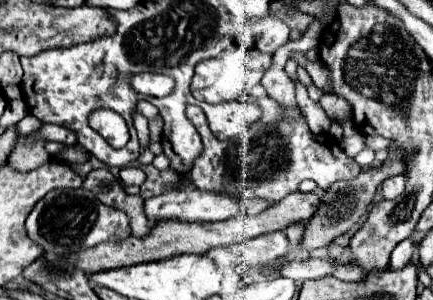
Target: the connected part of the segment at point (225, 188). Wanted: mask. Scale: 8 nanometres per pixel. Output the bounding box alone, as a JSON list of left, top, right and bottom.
[188,96,360,202]

